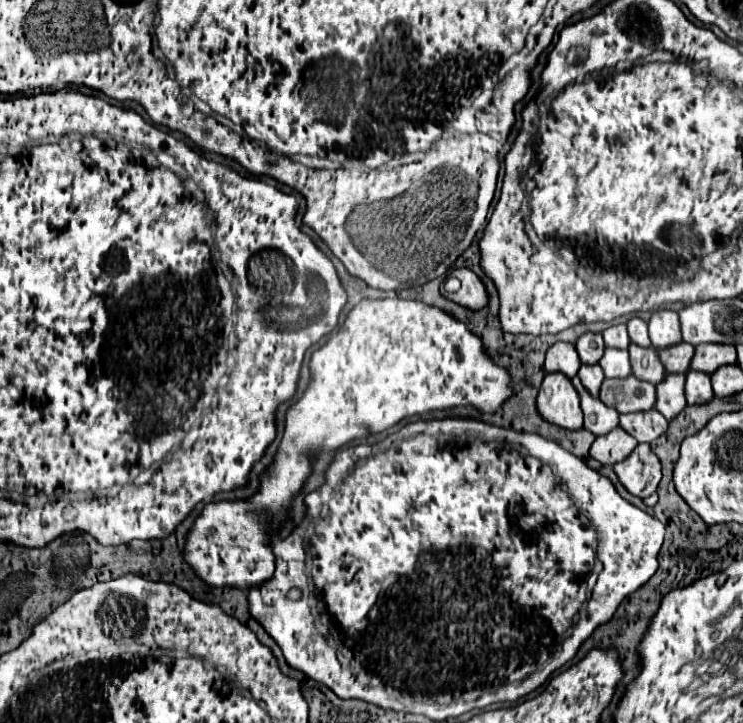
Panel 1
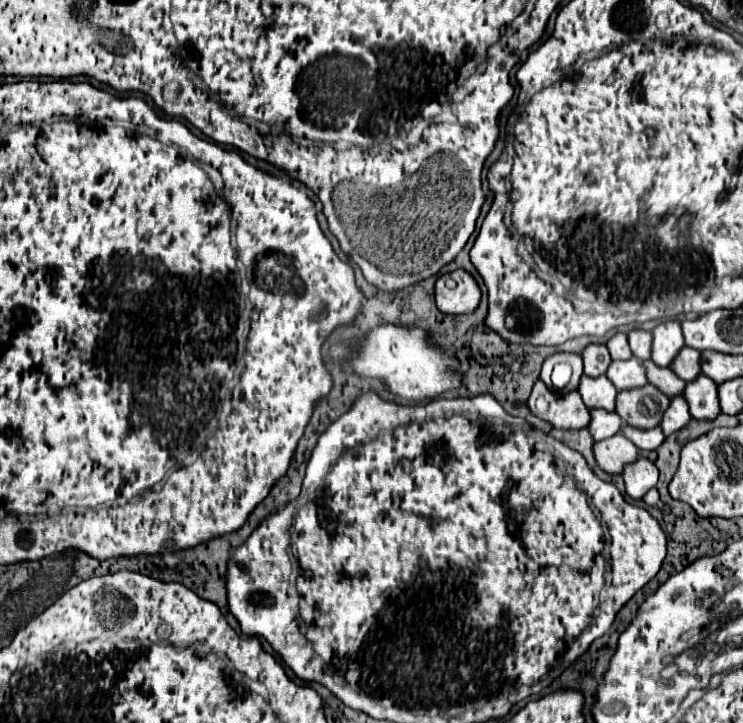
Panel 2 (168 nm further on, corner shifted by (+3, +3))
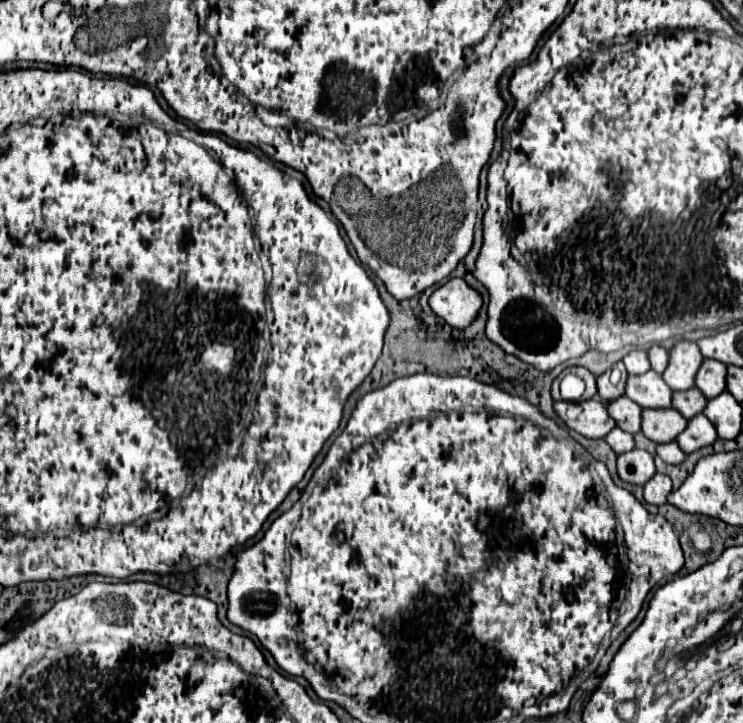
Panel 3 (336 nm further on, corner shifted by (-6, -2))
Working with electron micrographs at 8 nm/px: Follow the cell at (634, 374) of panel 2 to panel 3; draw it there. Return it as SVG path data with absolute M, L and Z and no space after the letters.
M647 371L643 375L629 375L625 395L643 409L669 409L673 391L661 375Z

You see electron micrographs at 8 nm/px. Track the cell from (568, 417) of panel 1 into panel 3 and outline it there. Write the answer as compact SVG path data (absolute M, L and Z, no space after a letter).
M589 399L579 405L581 405L581 413L575 419L569 419L567 417L569 403L565 403L565 401L555 403L555 411L567 423L567 427L571 427L577 433L591 437L591 439L601 439L615 427L615 419L607 413L607 407L603 405L603 401Z

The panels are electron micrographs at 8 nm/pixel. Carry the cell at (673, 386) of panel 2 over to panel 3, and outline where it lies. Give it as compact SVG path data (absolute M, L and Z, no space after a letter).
M693 387L691 391L675 391L673 393L673 409L677 409L685 419L691 419L693 415L703 413L705 409L705 395Z

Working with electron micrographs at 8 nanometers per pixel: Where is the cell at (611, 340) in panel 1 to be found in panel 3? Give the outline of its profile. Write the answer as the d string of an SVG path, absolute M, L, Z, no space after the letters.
M635 349L629 355L625 355L623 363L625 363L629 375L641 375L641 373L645 373L645 371L651 369L649 357L647 357L647 353L643 349Z

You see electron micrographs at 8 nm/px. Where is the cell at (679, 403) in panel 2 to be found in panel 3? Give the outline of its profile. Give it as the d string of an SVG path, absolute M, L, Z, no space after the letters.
M697 415L697 417L689 419L687 429L677 437L677 445L681 447L681 451L685 451L689 455L701 447L713 445L717 439L719 439L719 435L717 435L713 423L705 415Z

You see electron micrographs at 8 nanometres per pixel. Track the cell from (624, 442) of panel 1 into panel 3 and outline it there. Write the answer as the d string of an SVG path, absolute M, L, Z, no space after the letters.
M633 449L629 453L619 455L617 471L623 481L633 483L633 485L643 485L657 473L651 453L641 451L641 449Z

